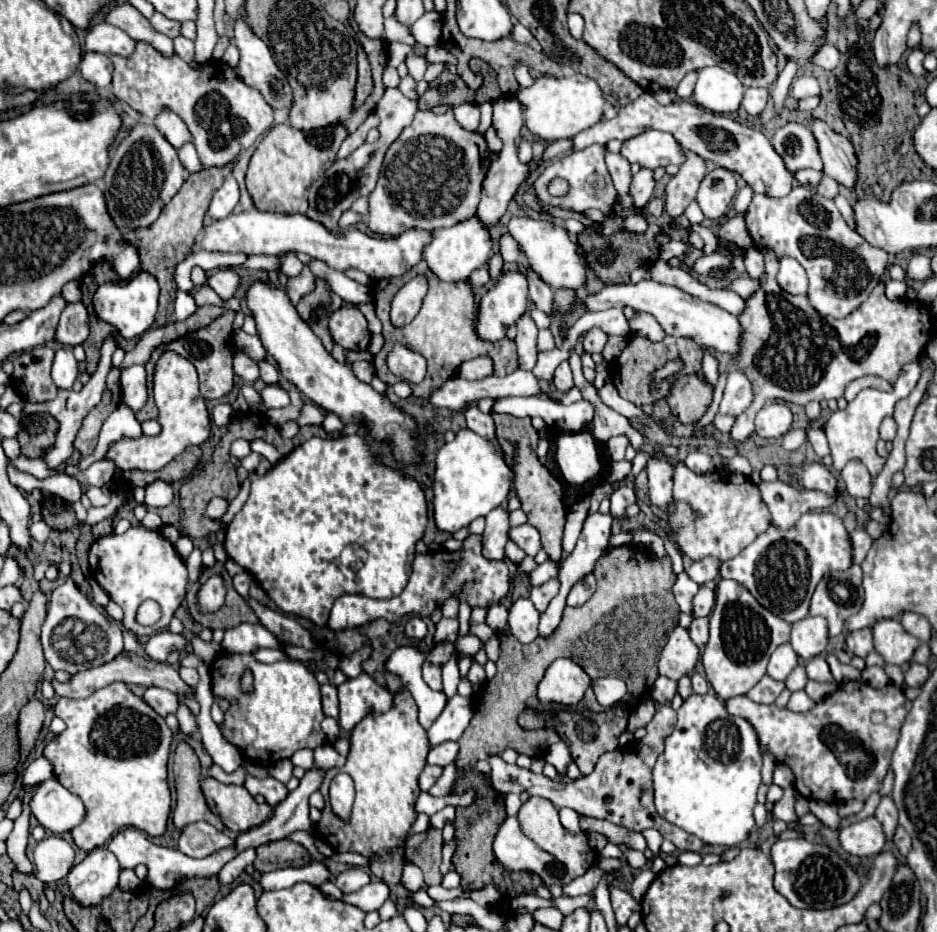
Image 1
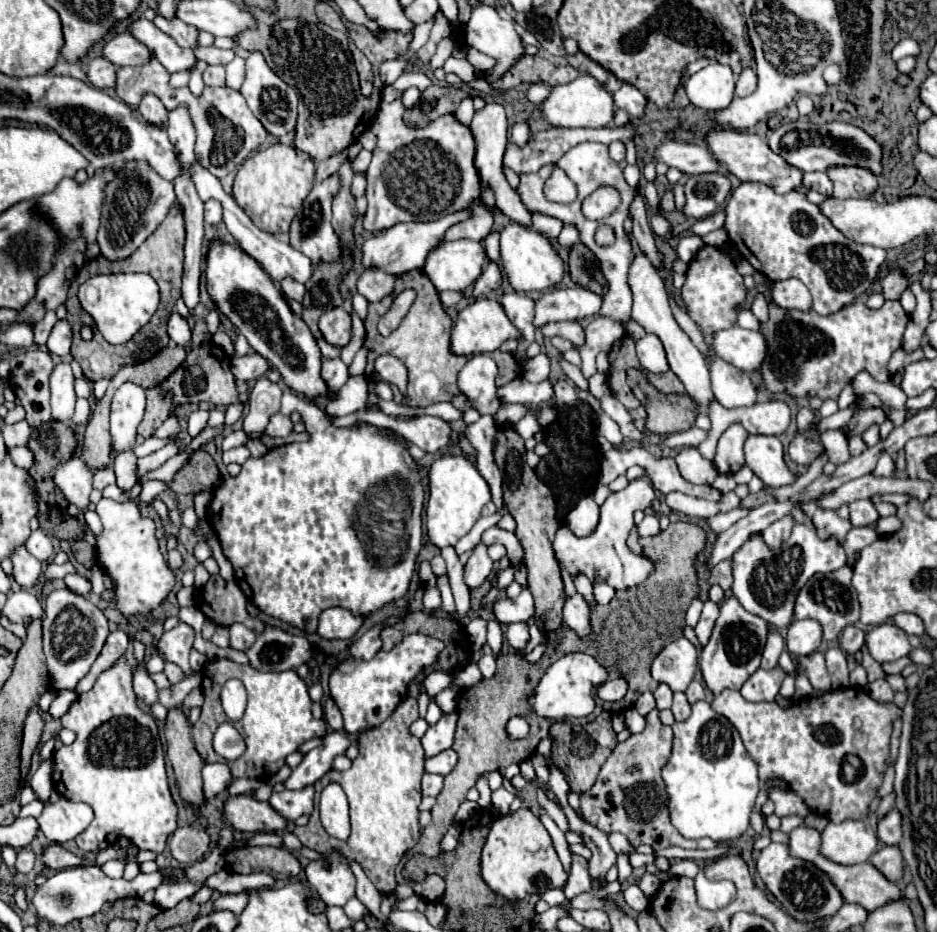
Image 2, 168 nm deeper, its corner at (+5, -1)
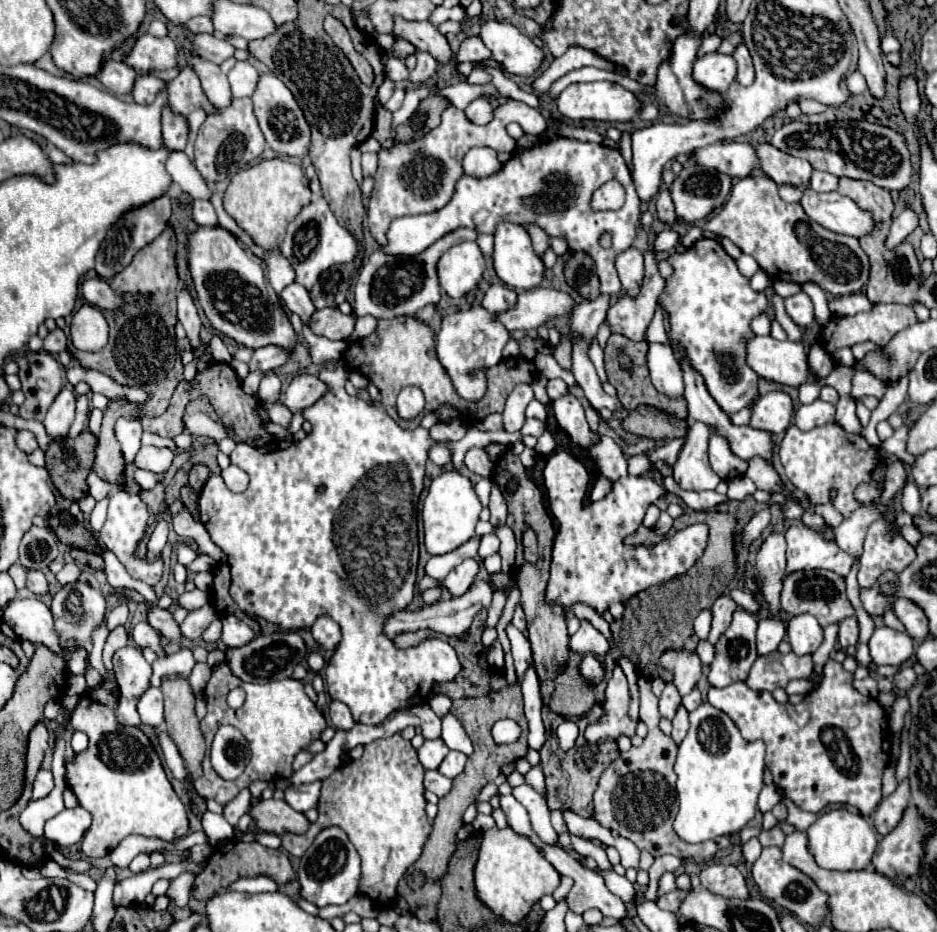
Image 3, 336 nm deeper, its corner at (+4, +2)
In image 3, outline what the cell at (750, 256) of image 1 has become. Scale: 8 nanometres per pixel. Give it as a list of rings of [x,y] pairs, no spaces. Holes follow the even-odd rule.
[[[757,271],[753,277],[751,277],[751,289],[755,291],[765,291],[769,287],[771,279],[769,275],[765,275],[765,271]]]

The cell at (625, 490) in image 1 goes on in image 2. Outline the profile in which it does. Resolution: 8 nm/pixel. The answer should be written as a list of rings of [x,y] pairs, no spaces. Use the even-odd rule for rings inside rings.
[[[648,478],[632,480],[624,490],[612,492],[606,498],[606,502],[600,506],[600,522],[596,524],[596,530],[592,530],[592,534],[576,536],[568,526],[562,526],[556,532],[552,548],[556,552],[558,564],[562,564],[562,568],[570,576],[584,574],[592,584],[606,582],[614,590],[626,590],[638,586],[652,574],[654,560],[642,554],[632,554],[632,550],[626,546],[626,538],[634,526],[634,512],[646,510],[648,506],[652,506],[654,500],[656,500],[656,490],[648,482]]]

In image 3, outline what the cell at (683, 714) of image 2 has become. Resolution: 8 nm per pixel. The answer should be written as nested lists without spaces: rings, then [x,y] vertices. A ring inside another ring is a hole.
[[[681,705],[681,707],[677,709],[677,713],[675,713],[675,717],[673,717],[673,731],[671,731],[671,737],[675,739],[677,745],[679,745],[681,739],[685,737],[687,729],[689,729],[689,711]]]

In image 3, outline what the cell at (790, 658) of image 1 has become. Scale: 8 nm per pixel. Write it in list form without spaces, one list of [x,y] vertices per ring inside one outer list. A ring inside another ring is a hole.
[[[771,617],[771,619],[761,619],[759,621],[759,629],[757,629],[757,651],[759,655],[769,655],[773,651],[777,651],[779,643],[785,639],[785,625]]]

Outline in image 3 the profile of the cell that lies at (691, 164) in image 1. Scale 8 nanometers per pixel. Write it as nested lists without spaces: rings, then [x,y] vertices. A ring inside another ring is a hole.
[[[663,189],[659,191],[657,195],[657,215],[663,223],[671,225],[677,221],[677,215],[675,215],[675,207],[673,207],[673,199],[671,199],[671,193],[669,189]]]

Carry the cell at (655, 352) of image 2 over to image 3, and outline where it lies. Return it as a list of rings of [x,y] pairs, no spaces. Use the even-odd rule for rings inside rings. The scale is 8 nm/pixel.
[[[649,343],[647,367],[649,367],[651,381],[657,391],[669,397],[683,395],[685,385],[681,377],[681,367],[669,343]]]

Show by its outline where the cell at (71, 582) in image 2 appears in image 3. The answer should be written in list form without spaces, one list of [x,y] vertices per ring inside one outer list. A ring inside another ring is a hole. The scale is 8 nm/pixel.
[[[71,561],[71,563],[65,563],[65,567],[57,573],[57,581],[59,581],[61,585],[73,583],[77,577],[79,577],[79,567],[77,567],[73,561]]]

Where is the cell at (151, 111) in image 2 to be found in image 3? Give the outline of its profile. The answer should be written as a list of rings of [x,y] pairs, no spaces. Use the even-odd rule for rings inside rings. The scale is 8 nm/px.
[[[139,75],[137,81],[135,81],[135,87],[133,87],[131,95],[133,95],[135,103],[149,105],[149,103],[153,103],[153,99],[161,91],[161,87],[163,87],[163,81],[157,79],[155,75]]]

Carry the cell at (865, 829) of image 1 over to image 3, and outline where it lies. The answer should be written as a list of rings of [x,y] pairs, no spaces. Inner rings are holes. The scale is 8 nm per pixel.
[[[833,809],[821,815],[809,829],[809,851],[813,853],[819,867],[851,871],[851,869],[867,869],[871,865],[871,857],[877,847],[877,837],[871,825],[857,813],[847,809]]]

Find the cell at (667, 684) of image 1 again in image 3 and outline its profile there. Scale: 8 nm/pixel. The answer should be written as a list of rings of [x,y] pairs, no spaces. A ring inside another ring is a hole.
[[[667,683],[659,697],[659,713],[667,719],[673,719],[679,705],[681,705],[681,695],[679,695],[677,687],[673,687],[673,683]]]

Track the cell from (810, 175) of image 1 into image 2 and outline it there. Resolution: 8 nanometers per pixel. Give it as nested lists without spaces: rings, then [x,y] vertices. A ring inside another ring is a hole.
[[[806,172],[804,174],[804,188],[816,190],[824,196],[832,196],[832,182],[826,172]]]

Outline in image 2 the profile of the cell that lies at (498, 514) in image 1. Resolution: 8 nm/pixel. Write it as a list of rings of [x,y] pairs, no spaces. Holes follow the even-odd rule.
[[[478,544],[472,550],[472,556],[468,558],[468,562],[464,564],[464,584],[474,590],[488,578],[490,572],[492,572],[492,560],[486,554],[486,546]]]

